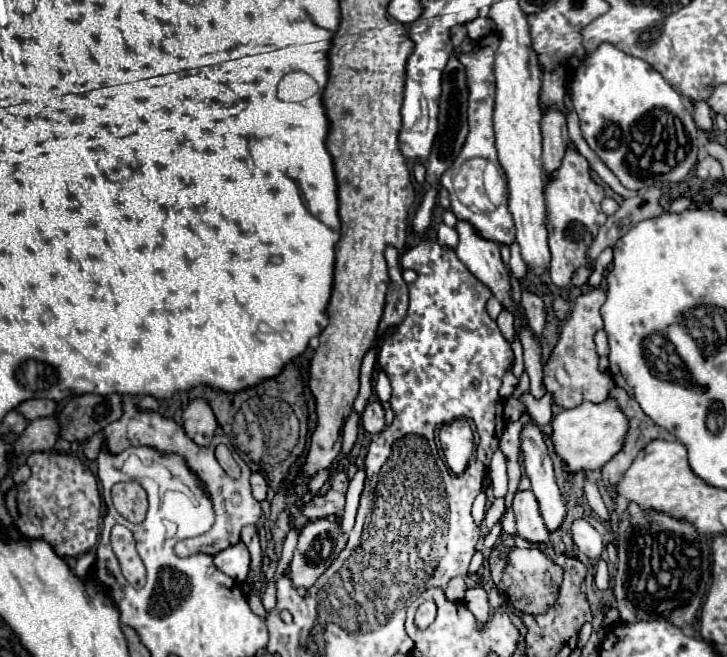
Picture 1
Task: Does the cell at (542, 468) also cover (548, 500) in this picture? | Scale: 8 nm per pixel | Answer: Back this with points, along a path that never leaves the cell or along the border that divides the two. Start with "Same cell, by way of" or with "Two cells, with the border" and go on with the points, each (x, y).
Same cell, by way of (541, 484)

